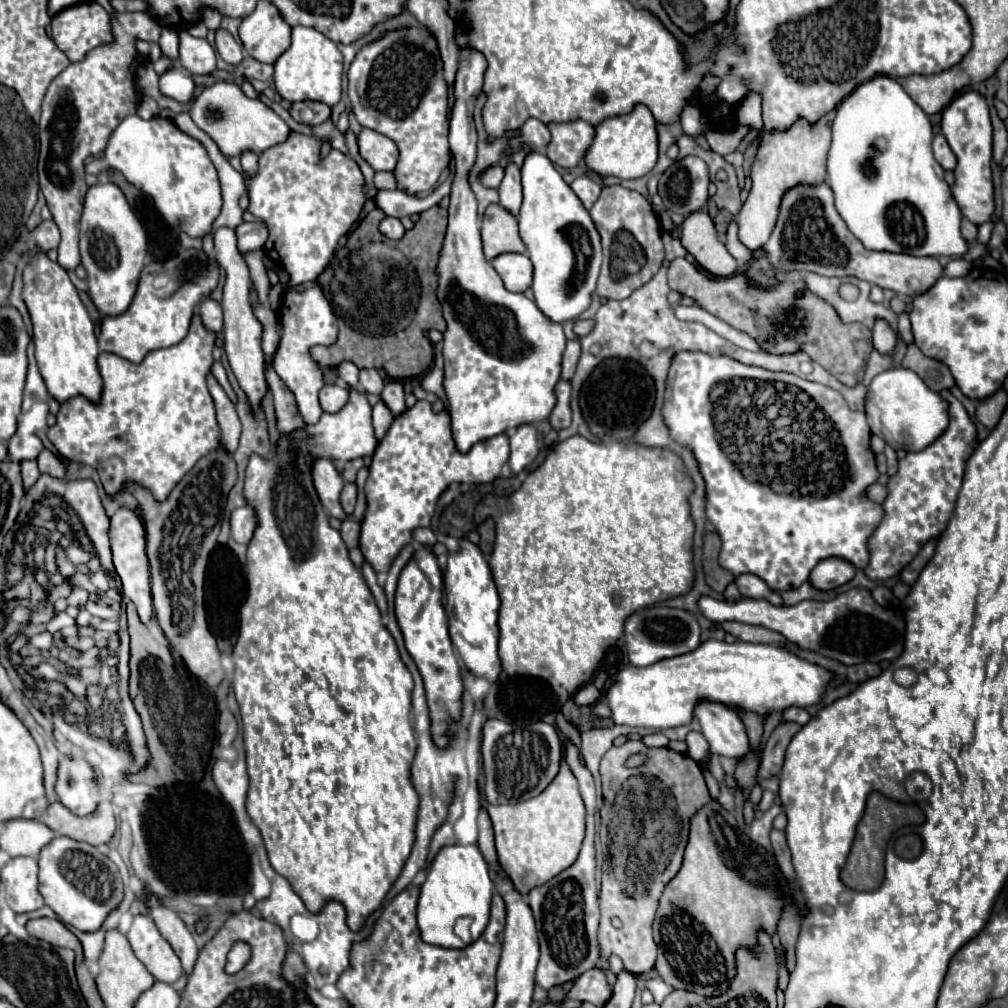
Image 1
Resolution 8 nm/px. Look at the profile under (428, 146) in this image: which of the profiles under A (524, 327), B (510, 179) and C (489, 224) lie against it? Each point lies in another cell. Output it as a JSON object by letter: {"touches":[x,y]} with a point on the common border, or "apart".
{"A":{"touches":[448,139]},"B":"apart","C":"apart"}

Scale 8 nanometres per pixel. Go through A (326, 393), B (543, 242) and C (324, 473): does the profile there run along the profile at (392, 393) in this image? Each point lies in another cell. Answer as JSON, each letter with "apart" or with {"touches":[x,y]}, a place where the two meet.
{"A":"apart","B":"apart","C":"apart"}

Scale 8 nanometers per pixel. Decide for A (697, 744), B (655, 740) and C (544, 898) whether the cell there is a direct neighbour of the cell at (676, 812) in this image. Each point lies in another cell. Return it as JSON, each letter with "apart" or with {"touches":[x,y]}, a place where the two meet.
{"A":{"touches":[692,758]},"B":{"touches":[652,747]},"C":{"touches":[598,921]}}

